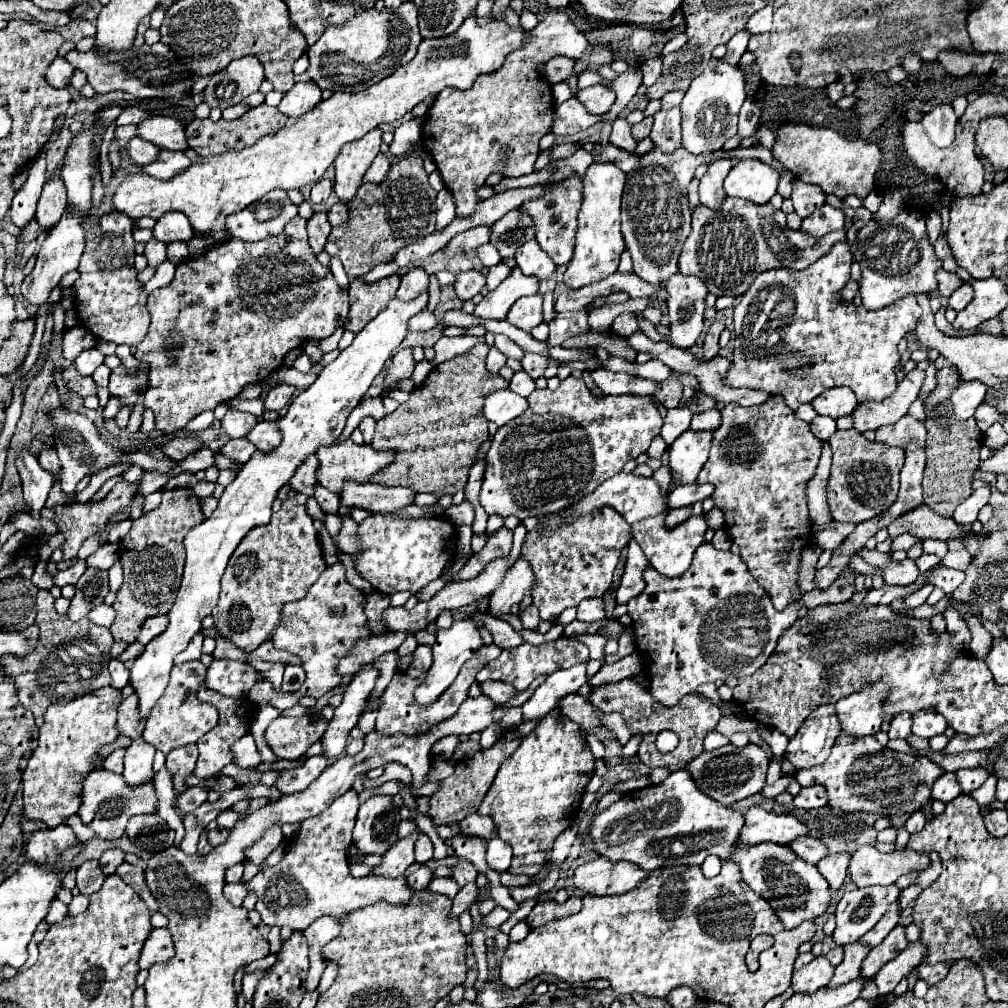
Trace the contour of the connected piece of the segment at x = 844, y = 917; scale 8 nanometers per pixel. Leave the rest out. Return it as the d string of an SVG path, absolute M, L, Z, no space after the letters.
M896 885L864 887L848 891L836 907L836 929L832 939L836 945L848 945L868 933L886 909L898 899Z

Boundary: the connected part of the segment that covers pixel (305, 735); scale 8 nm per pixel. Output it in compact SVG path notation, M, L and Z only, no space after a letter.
M312 713L304 717L278 717L270 723L266 731L266 741L276 757L296 761L302 753L316 741L322 739L326 731L326 719L322 713Z

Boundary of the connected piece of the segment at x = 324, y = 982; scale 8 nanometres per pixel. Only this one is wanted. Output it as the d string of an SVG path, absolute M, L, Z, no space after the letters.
M330 963L326 969L324 969L324 973L322 973L322 979L320 979L320 985L318 985L318 991L320 993L324 993L332 983L334 983L334 979L336 979L336 971L338 967L334 965L334 963Z

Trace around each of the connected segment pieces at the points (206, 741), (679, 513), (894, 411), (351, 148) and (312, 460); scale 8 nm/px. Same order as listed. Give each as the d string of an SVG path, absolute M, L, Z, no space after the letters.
M202 683L198 687L198 699L214 705L218 709L218 713L220 713L218 725L210 733L206 733L206 735L202 735L198 739L200 757L198 757L198 763L194 767L194 775L200 777L200 779L210 779L210 777L220 775L220 771L228 763L234 761L234 753L230 751L230 745L234 745L234 741L238 741L240 737L244 737L246 733L250 733L250 721L252 721L252 713L254 713L254 703L248 697L242 697L242 699L222 697L220 693L214 693L212 689L206 689L206 683Z
M694 503L694 505L682 507L682 509L672 509L672 511L666 515L666 525L668 525L668 527L676 527L676 525L680 525L682 521L686 521L688 517L698 515L698 513L702 513L702 503Z
M914 369L906 373L898 389L884 401L858 403L858 407L852 411L854 429L858 433L864 433L868 429L876 431L878 427L884 427L902 419L908 413L908 407L912 405L912 401L918 397L922 381L924 381L924 371Z
M372 129L370 133L366 133L366 137L350 141L342 147L340 155L334 161L336 169L334 193L342 203L350 203L356 197L366 169L380 153L380 145L382 145L382 131Z
M312 455L308 457L308 461L304 461L298 471L294 473L294 477L290 479L290 487L296 493L304 493L308 497L314 495L314 485L318 483L316 479L316 469L318 469L318 457Z

